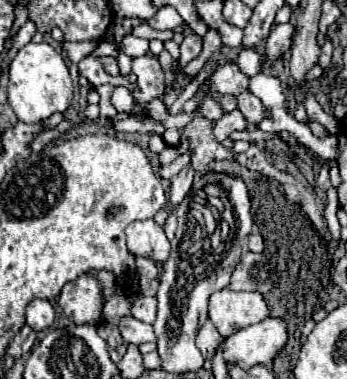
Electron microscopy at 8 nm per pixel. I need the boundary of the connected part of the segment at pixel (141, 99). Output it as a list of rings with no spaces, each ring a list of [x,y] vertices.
[[[151,40],[153,56],[133,58],[133,74],[137,76],[137,86],[139,86],[137,90],[133,90],[133,96],[141,110],[145,110],[145,104],[151,98],[163,96],[165,92],[165,72],[157,60],[161,50],[163,50],[163,42]]]

